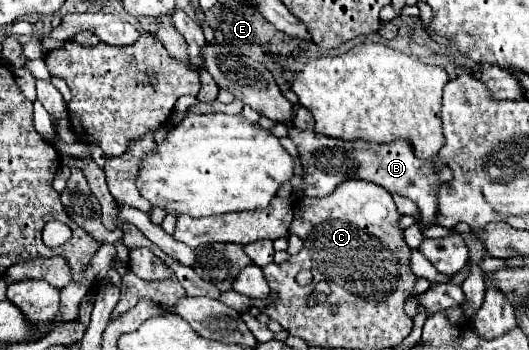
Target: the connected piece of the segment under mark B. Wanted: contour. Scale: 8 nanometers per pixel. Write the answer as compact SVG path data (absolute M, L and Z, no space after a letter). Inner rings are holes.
M289 129L291 141L297 145L299 159L305 171L303 179L303 193L313 197L327 197L331 195L337 185L349 181L349 179L361 179L371 181L375 185L385 187L389 193L397 193L403 197L409 197L419 207L419 225L431 227L435 225L437 215L437 189L439 189L439 173L435 169L435 161L441 161L437 155L435 159L419 159L415 155L415 149L409 145L409 141L397 139L387 145L379 145L375 141L343 141L327 135L319 135L315 131L299 131Z

